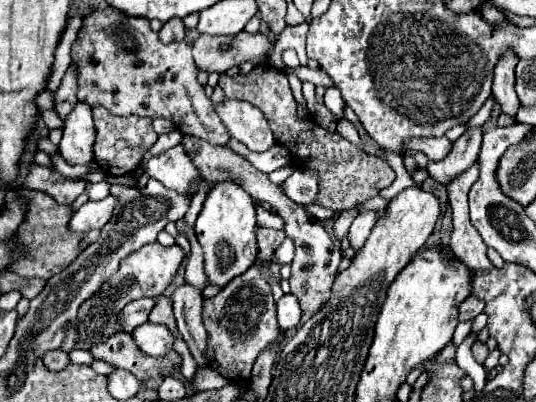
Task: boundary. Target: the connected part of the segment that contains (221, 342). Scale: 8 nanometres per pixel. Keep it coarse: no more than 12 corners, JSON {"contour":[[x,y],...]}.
{"contour":[[258,227],[257,261],[203,298],[207,364],[247,382],[279,324],[259,264],[285,239]]}

